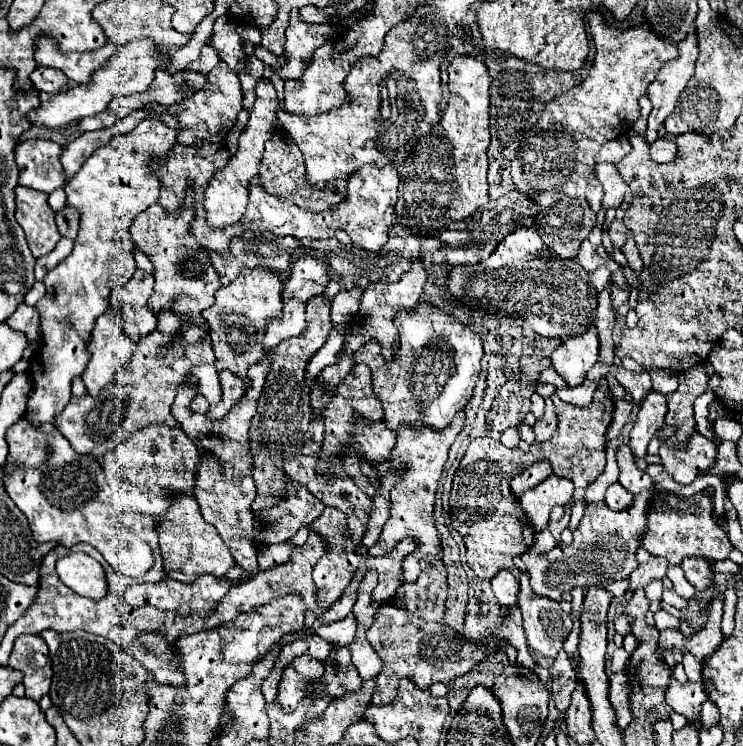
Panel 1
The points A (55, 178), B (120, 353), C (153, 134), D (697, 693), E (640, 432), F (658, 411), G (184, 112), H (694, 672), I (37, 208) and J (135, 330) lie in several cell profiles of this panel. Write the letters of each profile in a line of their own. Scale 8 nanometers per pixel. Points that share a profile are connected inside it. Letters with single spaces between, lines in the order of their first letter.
A
B
C
D
E F
G
H
I
J

